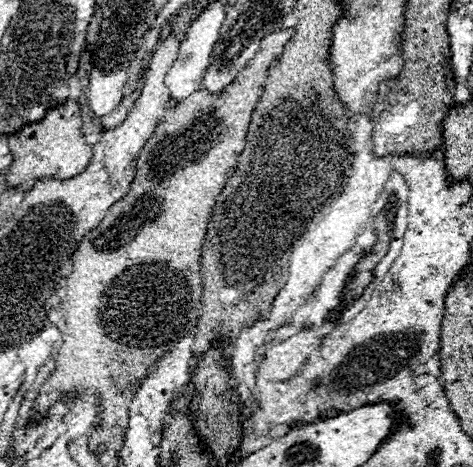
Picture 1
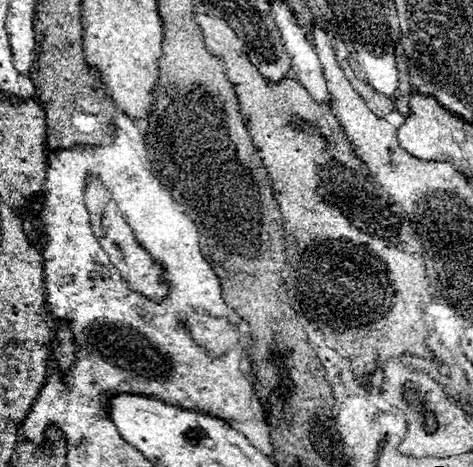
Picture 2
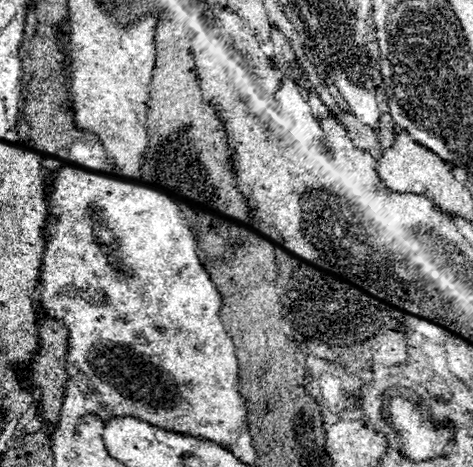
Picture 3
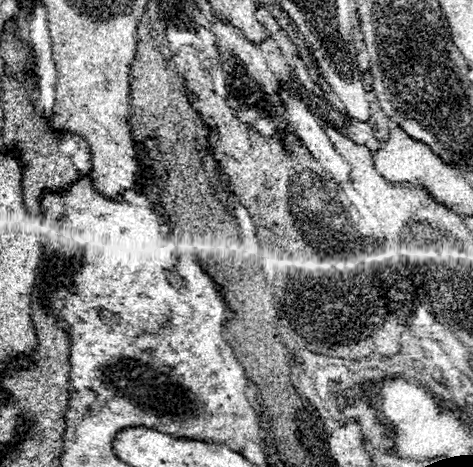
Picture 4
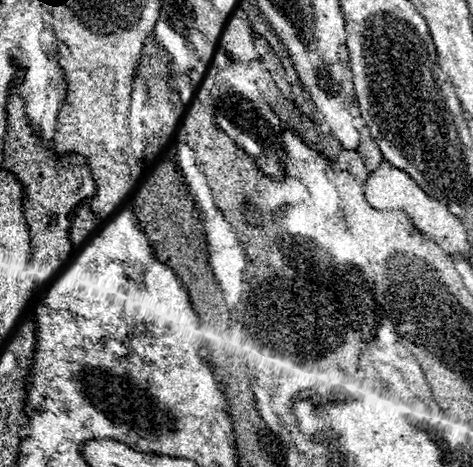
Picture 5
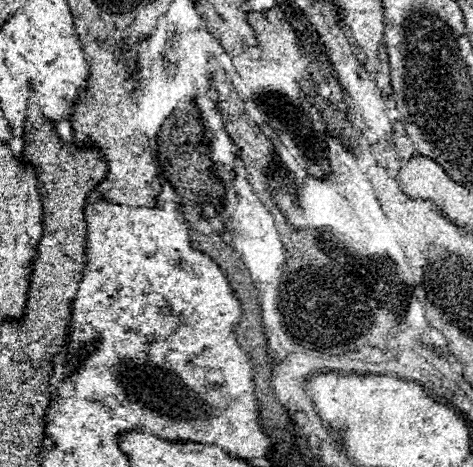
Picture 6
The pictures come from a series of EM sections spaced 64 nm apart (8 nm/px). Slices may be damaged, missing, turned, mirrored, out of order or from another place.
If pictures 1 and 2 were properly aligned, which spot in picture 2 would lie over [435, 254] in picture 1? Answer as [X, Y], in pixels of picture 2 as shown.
[52, 237]

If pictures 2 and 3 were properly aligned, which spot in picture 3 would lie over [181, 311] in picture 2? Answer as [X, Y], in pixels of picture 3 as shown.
[173, 326]

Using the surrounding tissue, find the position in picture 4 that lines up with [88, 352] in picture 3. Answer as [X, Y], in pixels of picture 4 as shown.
[89, 363]

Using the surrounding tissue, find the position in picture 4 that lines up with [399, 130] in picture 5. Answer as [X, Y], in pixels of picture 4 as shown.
[413, 106]

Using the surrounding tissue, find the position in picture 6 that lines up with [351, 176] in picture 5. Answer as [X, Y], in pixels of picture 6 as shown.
[381, 161]

